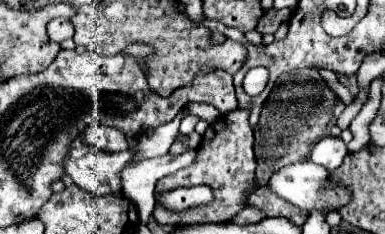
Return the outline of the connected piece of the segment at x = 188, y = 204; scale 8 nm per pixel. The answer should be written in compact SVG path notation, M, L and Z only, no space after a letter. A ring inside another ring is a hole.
M195 186L195 188L177 188L167 194L157 196L157 200L173 212L183 212L199 204L209 204L213 200L209 186Z

